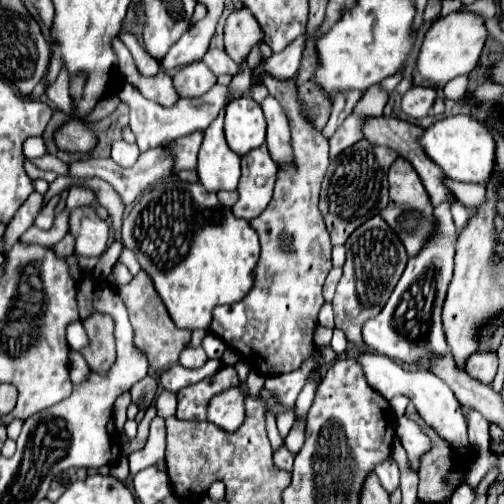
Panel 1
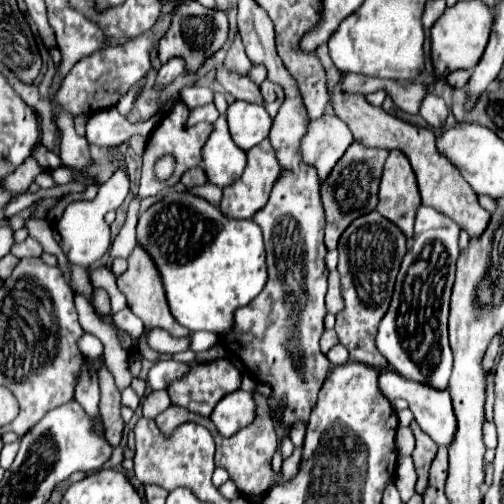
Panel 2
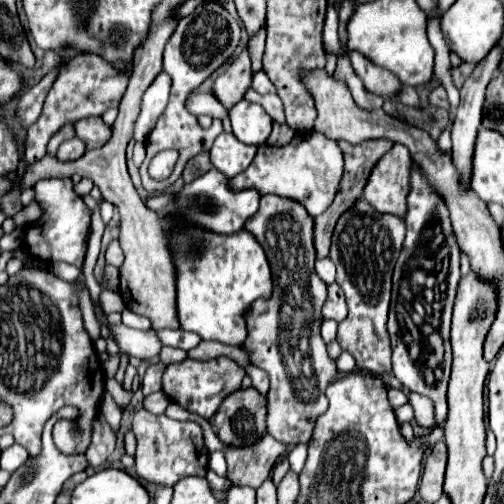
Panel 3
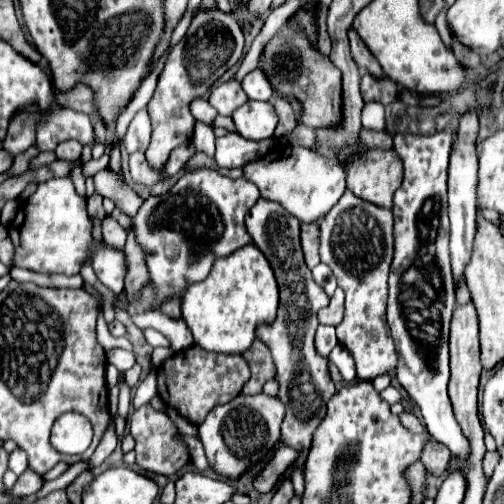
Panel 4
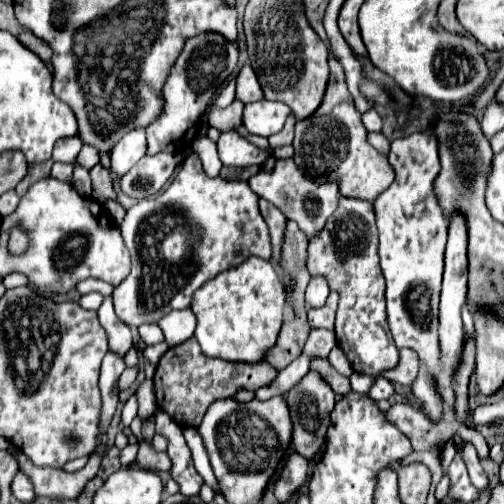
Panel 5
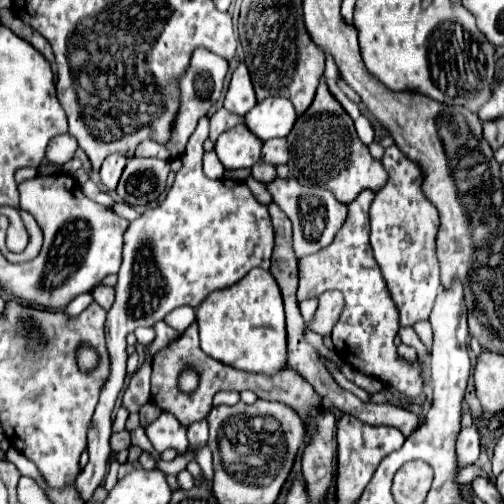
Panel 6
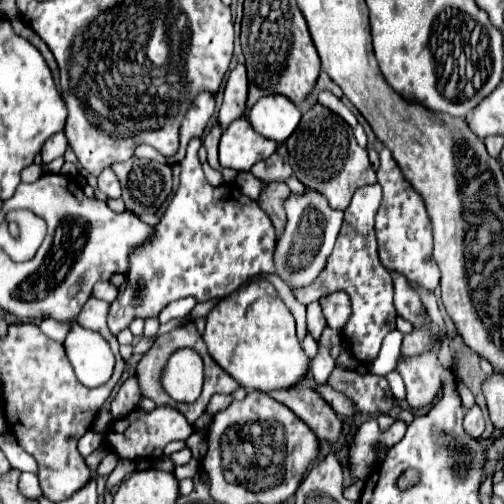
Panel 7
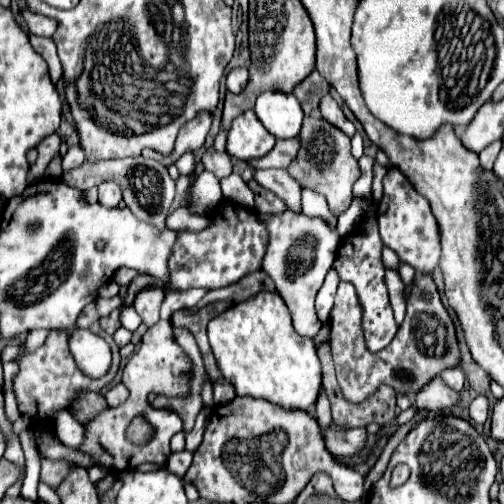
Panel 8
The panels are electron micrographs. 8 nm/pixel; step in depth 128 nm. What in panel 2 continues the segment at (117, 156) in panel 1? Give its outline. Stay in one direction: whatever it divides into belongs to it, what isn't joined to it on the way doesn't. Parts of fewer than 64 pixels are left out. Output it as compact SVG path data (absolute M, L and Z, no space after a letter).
M120 168L114 172L114 176L108 182L100 186L98 196L94 200L68 204L68 208L64 210L64 216L56 222L56 232L60 236L58 242L72 264L90 266L106 254L106 250L110 248L110 226L104 222L104 214L108 210L116 210L128 196L128 192L130 192L130 178L128 178L128 172Z

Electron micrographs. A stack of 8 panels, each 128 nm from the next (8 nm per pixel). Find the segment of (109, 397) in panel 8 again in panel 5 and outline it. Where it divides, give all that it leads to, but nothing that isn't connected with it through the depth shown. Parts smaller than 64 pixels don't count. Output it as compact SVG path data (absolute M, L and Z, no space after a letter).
M144 380L144 382L138 386L136 394L138 394L138 404L140 404L140 408L138 408L138 418L140 418L142 422L146 422L146 420L158 410L152 382L150 382L150 380Z

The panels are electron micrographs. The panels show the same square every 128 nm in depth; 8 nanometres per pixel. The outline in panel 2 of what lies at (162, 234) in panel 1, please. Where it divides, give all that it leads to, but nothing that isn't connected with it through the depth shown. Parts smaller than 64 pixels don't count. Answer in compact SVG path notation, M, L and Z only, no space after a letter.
M180 186L140 212L136 238L156 262L172 316L190 332L230 330L234 310L258 296L268 280L260 226L254 220L228 218L208 200Z

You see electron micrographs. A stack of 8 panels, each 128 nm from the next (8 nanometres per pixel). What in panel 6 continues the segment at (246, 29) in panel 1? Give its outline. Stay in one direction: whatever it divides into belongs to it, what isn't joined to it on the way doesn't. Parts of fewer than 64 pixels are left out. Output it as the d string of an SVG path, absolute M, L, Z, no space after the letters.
M226 108L216 110L210 118L210 140L214 142L222 132L226 132L226 130L230 130L230 128L242 124L242 122L244 122L242 116L236 116L236 114L228 112Z

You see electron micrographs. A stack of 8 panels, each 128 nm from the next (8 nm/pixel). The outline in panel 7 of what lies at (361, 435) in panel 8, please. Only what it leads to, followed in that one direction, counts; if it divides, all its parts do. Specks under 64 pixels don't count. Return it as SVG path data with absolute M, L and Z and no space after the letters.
M300 382L296 388L286 388L280 392L268 392L274 400L288 406L300 420L304 420L320 440L336 440L342 430L342 422L328 408L324 398L312 390L306 382Z

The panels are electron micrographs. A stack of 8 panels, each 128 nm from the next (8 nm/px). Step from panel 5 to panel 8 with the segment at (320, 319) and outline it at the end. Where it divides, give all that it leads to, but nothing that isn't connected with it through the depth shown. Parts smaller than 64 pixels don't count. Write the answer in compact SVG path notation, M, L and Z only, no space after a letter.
M418 274L410 292L412 294L408 296L406 318L398 328L398 334L394 336L388 348L372 354L364 346L362 306L358 304L356 290L350 282L338 284L334 308L330 312L330 328L332 328L330 346L336 364L338 384L350 402L362 402L380 384L388 384L396 392L406 392L414 396L414 392L418 392L428 380L438 376L444 368L458 366L460 352L458 352L454 324L440 300L432 276Z

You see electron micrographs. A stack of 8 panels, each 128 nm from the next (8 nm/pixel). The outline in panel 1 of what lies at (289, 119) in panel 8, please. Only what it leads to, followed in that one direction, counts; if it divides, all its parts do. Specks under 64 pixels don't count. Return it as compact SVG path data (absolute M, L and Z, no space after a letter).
M242 96L226 106L224 136L228 146L244 156L246 152L258 148L266 140L266 120L260 104L250 96Z

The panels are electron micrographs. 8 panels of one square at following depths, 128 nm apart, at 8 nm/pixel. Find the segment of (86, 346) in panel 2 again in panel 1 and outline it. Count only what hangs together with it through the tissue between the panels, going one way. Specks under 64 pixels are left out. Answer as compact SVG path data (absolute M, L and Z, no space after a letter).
M74 320L74 322L70 322L66 326L66 340L68 340L72 350L80 350L80 348L84 348L88 344L88 336L86 336L80 320Z

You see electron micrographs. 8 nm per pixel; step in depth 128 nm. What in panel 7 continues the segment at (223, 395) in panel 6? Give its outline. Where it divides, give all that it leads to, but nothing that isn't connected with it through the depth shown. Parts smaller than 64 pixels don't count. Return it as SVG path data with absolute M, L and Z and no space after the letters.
M216 394L216 396L212 396L212 398L210 398L210 404L208 404L206 412L208 412L210 416L214 416L216 412L224 410L224 408L228 406L228 402L232 402L232 400L234 400L232 396L222 396L222 394Z

